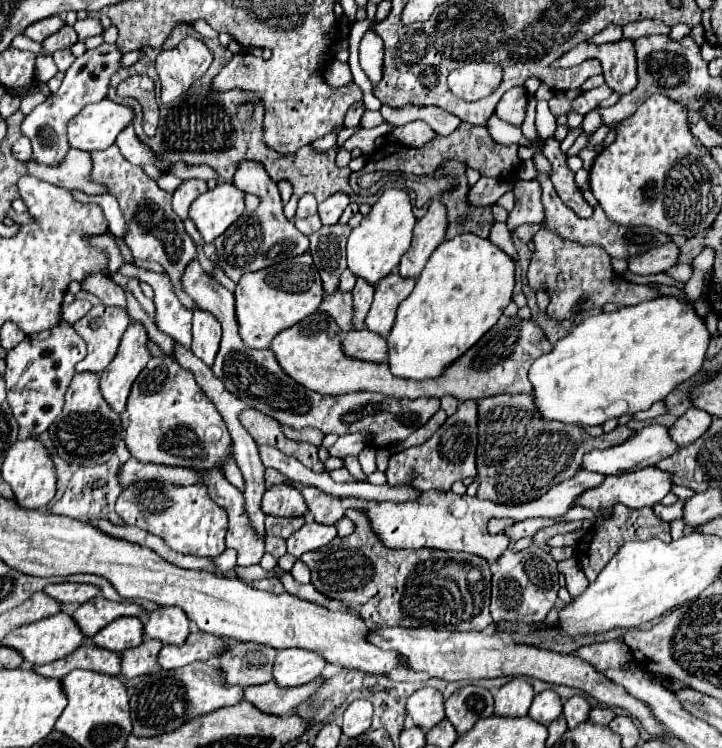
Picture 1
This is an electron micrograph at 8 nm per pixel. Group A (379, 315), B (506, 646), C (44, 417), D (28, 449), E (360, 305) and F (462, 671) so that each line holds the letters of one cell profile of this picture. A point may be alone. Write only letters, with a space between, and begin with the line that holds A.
A
B F
C
D
E

